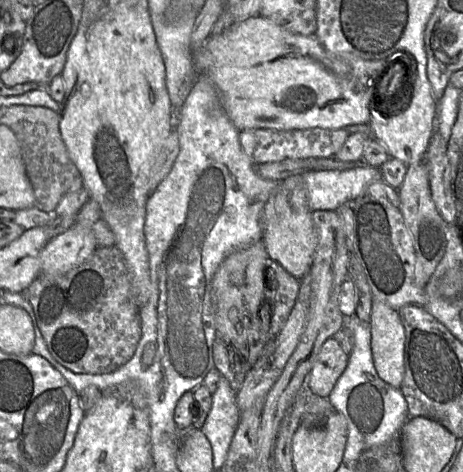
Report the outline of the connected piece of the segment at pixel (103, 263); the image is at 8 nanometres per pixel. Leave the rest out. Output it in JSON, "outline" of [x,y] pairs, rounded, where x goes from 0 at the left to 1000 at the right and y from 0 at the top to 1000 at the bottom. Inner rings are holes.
{"outline":[[[253,521],[210,523],[197,542],[175,561],[130,583],[82,583],[60,606],[56,617],[48,621],[56,636],[65,642],[82,697],[104,735],[114,758],[147,784],[160,790],[220,794],[251,786],[266,775],[287,754],[294,733],[305,716],[305,682],[300,672],[300,655],[292,648],[283,623],[283,581],[266,538]]]}

